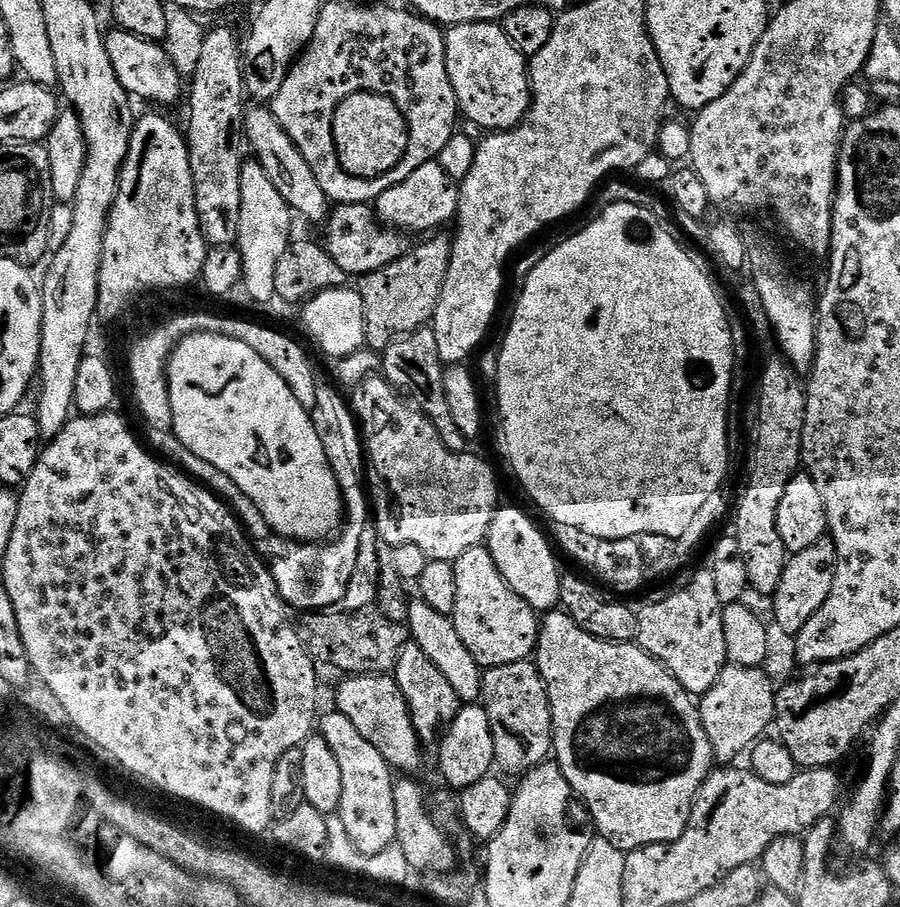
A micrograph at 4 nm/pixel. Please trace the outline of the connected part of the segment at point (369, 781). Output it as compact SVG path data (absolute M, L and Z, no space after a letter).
M329 711L328 717L318 724L319 735L326 738L334 758L338 758L338 767L342 770L342 802L339 816L350 842L363 855L381 854L388 846L396 842L397 819L394 818L394 768L388 764L384 752L374 750L346 714Z

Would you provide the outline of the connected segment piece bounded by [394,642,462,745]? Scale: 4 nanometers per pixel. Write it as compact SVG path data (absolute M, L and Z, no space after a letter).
M408 642L404 649L399 649L398 655L394 660L394 675L398 686L402 690L402 696L406 698L406 706L410 706L410 718L414 718L414 730L419 734L421 741L425 745L435 745L448 731L449 726L458 718L462 707L460 692L452 685L452 680L443 672L441 665L437 661L431 660L426 656L425 651L421 650L417 644Z

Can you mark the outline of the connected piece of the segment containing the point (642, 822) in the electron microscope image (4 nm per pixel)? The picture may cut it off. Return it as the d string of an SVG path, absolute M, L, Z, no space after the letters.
M553 610L543 617L540 625L540 641L536 643L534 653L534 663L540 669L542 678L546 682L546 690L550 698L552 751L555 763L559 764L566 782L570 782L579 803L584 805L594 828L594 823L596 823L597 829L595 828L595 831L606 842L618 846L618 850L622 850L626 854L640 852L655 844L673 844L678 838L682 838L692 813L692 804L696 800L696 795L699 794L701 786L704 785L704 780L714 768L710 738L706 738L706 730L700 721L697 701L689 696L688 691L645 648L641 648L639 643L615 644L609 640L594 638L586 630L578 627L574 618L570 618L568 613L563 610Z

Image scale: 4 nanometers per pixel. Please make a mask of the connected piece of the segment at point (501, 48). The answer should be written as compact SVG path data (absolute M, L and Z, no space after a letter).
M499 23L453 24L447 29L446 70L454 86L459 111L472 124L488 128L489 133L506 132L524 121L532 105L532 86L528 78L529 61L514 46Z

